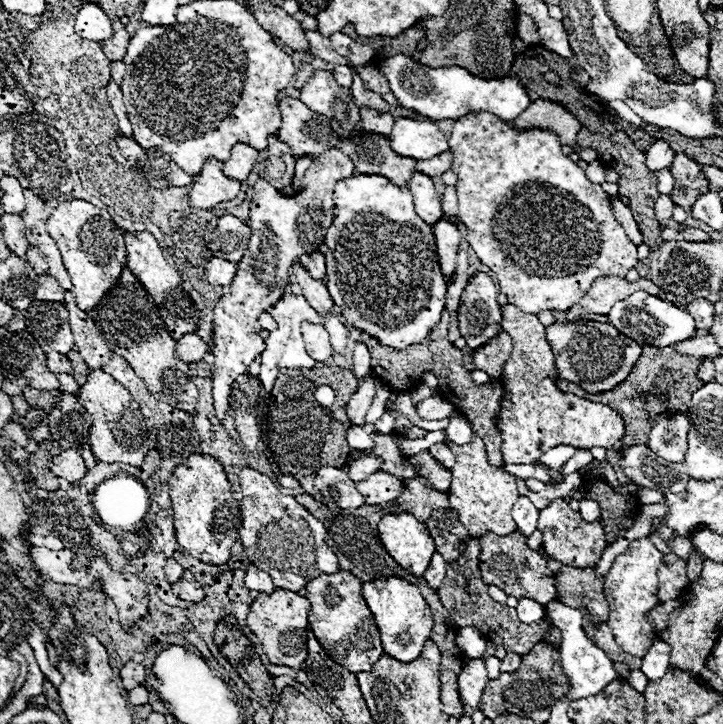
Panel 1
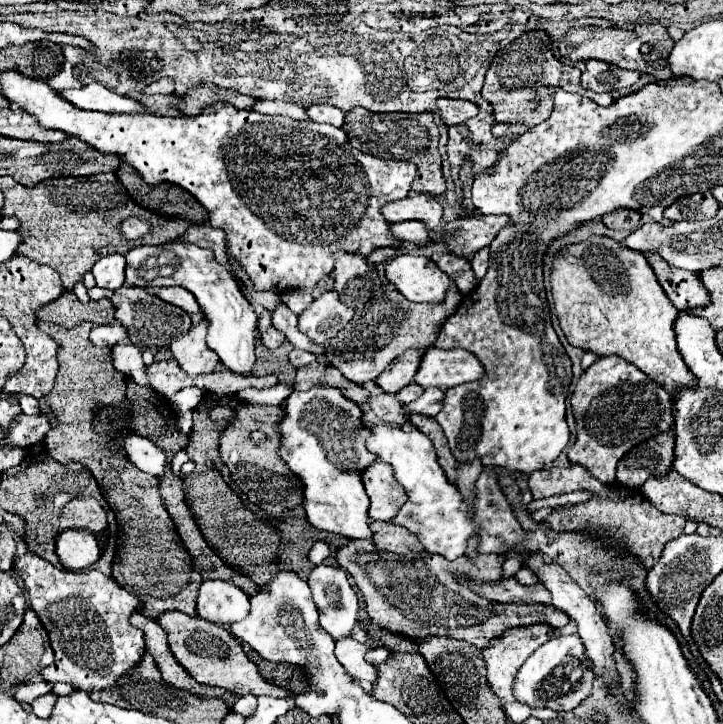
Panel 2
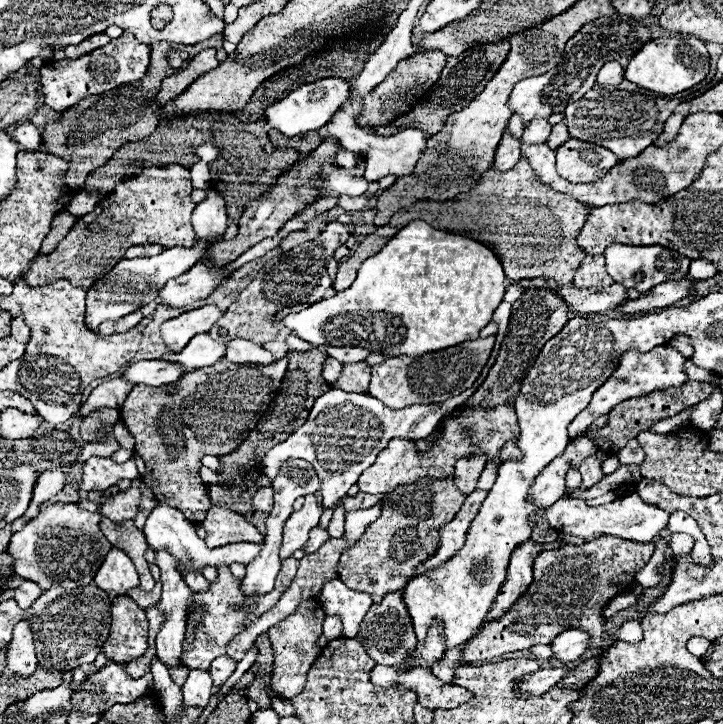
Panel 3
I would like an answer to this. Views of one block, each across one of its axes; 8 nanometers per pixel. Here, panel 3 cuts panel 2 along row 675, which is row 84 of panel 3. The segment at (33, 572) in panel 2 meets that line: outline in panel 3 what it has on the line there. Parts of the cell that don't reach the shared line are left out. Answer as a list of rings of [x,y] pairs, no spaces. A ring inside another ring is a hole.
[[[124,32],[120,38],[110,40],[106,46],[96,48],[94,52],[80,56],[76,60],[64,58],[58,62],[52,62],[48,66],[40,68],[40,84],[44,94],[44,104],[54,108],[56,112],[64,112],[66,108],[78,104],[80,100],[88,96],[102,94],[106,90],[118,88],[122,84],[130,84],[136,80],[142,80],[146,76],[150,64],[150,46],[140,44],[134,34]]]

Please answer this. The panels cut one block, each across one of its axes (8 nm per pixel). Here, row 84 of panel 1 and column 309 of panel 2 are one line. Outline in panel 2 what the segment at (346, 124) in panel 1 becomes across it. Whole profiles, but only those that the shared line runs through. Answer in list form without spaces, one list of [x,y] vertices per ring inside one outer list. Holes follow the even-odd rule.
[[[324,292],[298,316],[298,330],[306,334],[312,344],[328,344],[352,316],[354,310],[346,308],[334,292]]]

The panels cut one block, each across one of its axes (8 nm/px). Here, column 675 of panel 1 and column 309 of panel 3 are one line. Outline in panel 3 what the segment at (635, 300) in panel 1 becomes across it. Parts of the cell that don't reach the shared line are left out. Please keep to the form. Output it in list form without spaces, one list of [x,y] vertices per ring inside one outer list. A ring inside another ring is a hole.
[[[410,222],[376,256],[364,260],[350,288],[302,312],[288,314],[280,322],[312,346],[362,346],[388,358],[400,354],[420,356],[466,340],[476,340],[504,300],[504,280],[502,262],[484,244],[458,234],[440,232],[426,222]]]

